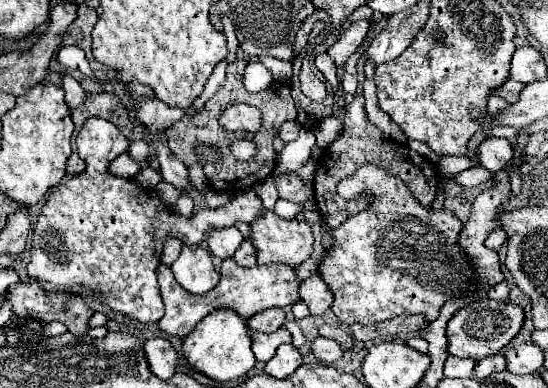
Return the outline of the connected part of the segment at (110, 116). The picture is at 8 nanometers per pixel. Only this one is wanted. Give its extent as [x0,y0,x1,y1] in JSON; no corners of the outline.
[72,93,134,137]

